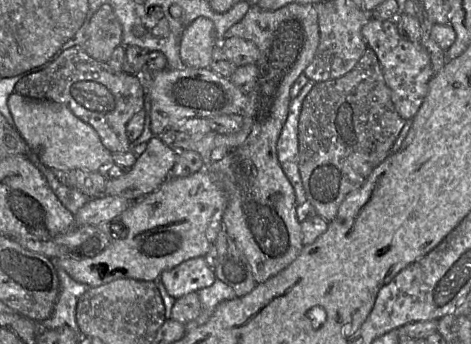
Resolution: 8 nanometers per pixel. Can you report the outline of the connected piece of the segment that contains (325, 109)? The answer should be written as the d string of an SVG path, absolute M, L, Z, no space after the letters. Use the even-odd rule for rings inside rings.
M370 48L347 74L314 84L302 105L298 141L300 177L307 201L314 206L317 215L328 222L334 219L347 194L361 187L373 169L391 154L405 123L392 102L377 55Z

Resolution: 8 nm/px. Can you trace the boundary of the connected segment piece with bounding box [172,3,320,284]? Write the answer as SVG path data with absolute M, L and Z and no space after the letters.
M290 3L277 10L263 10L251 5L245 16L234 24L224 35L224 40L240 37L253 42L260 53L256 63L258 75L248 94L248 103L242 112L243 125L233 134L216 131L199 139L175 141L176 151L198 152L204 168L226 195L226 208L222 218L223 229L234 240L246 257L257 284L263 283L290 265L300 254L303 246L301 223L296 214L297 202L294 189L283 172L277 155L277 141L287 119L291 101L290 90L296 79L313 60L319 45L319 26L316 6L312 4Z

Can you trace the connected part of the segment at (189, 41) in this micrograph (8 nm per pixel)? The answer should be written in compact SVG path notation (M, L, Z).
M198 17L183 31L180 42L180 58L184 67L208 68L212 52L218 44L213 22Z

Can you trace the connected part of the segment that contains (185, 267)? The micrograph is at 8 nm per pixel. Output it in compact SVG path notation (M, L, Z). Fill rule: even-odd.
M198 256L163 271L160 279L168 294L178 299L190 292L212 285L217 278L205 257Z

